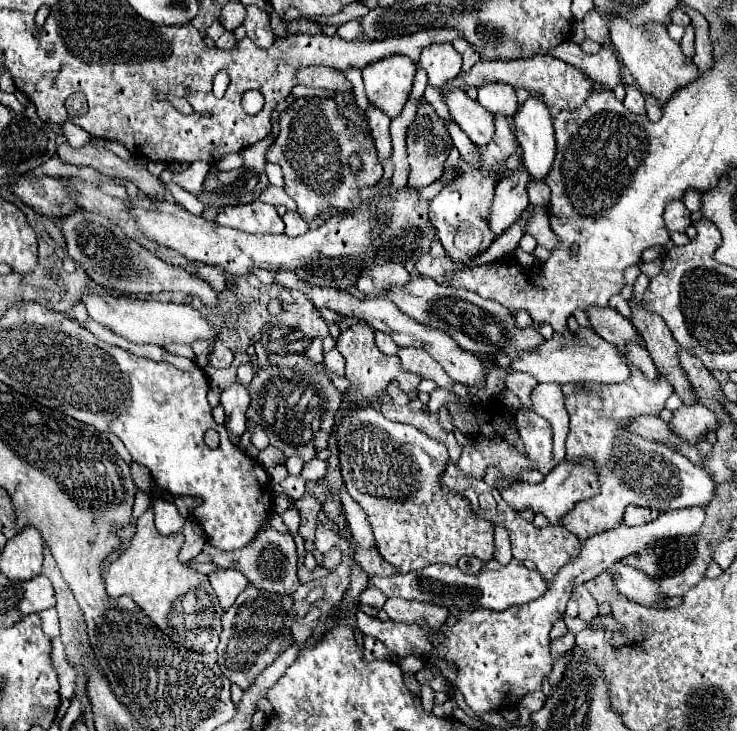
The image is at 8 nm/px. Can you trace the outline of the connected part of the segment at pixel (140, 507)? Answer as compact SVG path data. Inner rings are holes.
M137 490L135 502L132 509L131 525L136 525L137 519L145 513L151 502L151 494L142 490Z

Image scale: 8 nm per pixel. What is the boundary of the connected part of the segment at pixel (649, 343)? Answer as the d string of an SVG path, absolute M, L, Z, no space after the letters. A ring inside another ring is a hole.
M638 275L636 283L634 283L632 299L630 299L630 303L634 303L634 305L630 305L630 307L632 307L632 317L630 317L630 321L632 321L632 325L638 329L638 333L642 335L642 339L646 341L646 349L648 349L650 357L654 359L654 363L656 363L660 375L664 375L664 377L672 383L674 391L684 399L686 405L692 405L692 403L696 403L696 397L694 397L692 391L690 391L690 381L686 379L684 369L678 365L678 357L676 357L678 343L676 343L676 339L672 337L672 333L670 333L670 329L666 327L666 323L662 321L662 317L658 317L658 315L654 315L652 311L648 311L648 309L644 307L644 303L642 303L642 297L644 297L648 285L650 285L650 277L648 277L648 275Z

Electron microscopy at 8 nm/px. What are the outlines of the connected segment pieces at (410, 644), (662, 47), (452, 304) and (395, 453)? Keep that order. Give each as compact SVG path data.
M686 507L676 511L660 513L658 519L646 525L624 525L620 523L614 529L596 533L588 537L580 553L570 559L554 579L548 581L548 589L542 597L526 603L514 605L506 611L490 611L490 609L476 609L476 611L462 611L458 623L454 627L442 625L438 631L446 635L444 645L428 643L428 633L432 629L422 629L418 625L400 625L394 621L382 623L376 617L368 617L364 611L356 613L356 625L364 635L372 635L380 639L392 653L398 657L416 655L440 667L442 675L464 695L468 707L474 713L486 713L490 709L508 709L516 707L518 699L530 691L542 689L542 679L552 671L550 659L550 629L556 619L564 615L566 601L572 595L576 585L582 585L596 575L600 575L606 567L612 567L616 561L632 555L650 551L662 539L678 539L678 537L692 537L704 525L706 507Z
M610 15L610 39L618 51L620 61L638 81L644 93L654 95L660 103L664 103L676 89L692 83L698 77L696 65L686 59L682 53L680 41L674 41L668 35L668 27L662 23L646 23L646 25L630 25L622 15Z
M410 275L408 285L390 285L384 293L380 293L382 299L390 299L398 305L398 309L408 315L410 319L432 327L432 329L442 329L444 333L450 333L454 341L464 349L464 351L474 351L474 353L506 353L508 357L516 357L518 351L522 349L534 349L542 343L542 335L534 331L532 327L528 329L516 329L516 321L512 313L498 305L496 301L488 301L478 297L478 293L464 291L464 289L452 289L438 285L434 279L424 277L424 275Z
M372 407L340 409L334 417L334 425L344 485L352 499L366 511L376 547L380 555L392 567L396 567L398 575L406 575L432 563L456 565L464 555L478 557L480 561L494 559L494 527L488 521L478 519L470 511L468 499L462 499L462 495L450 493L448 497L442 497L440 493L440 477L448 463L448 451L442 443L430 439L426 433L420 433L412 425L388 421Z

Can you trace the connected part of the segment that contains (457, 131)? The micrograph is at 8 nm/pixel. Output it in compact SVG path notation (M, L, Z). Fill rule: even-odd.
M444 121L444 125L446 125L448 133L450 133L450 139L452 139L454 147L460 151L460 155L466 161L470 161L470 163L480 165L480 158L474 153L474 143L468 139L468 135L456 123L452 123L452 121Z

